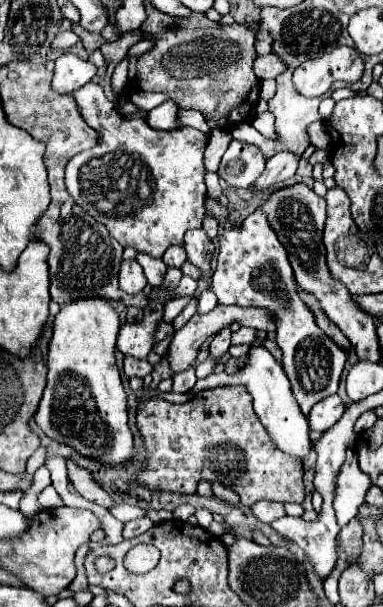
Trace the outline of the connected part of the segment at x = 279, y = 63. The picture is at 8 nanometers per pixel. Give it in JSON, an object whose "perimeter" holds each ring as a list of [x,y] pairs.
{"perimeter":[[[271,51],[269,55],[257,57],[253,69],[255,69],[255,75],[257,75],[259,79],[269,79],[269,77],[281,75],[281,73],[287,69],[287,65],[285,65],[285,61],[283,61],[277,53]]]}

